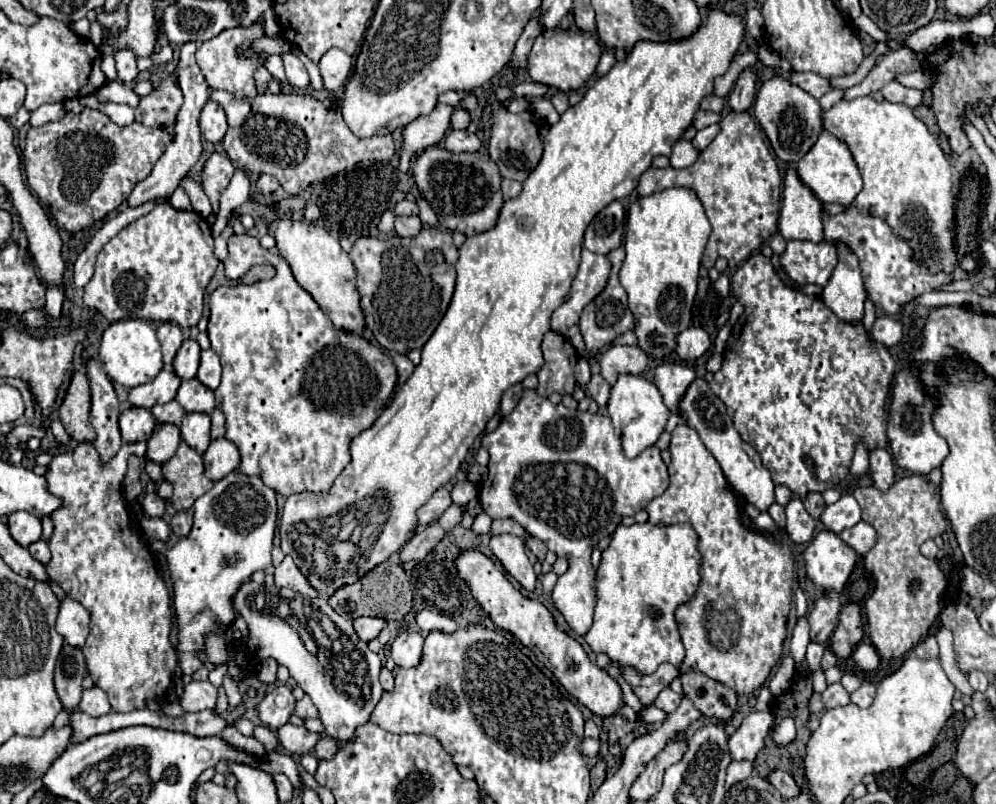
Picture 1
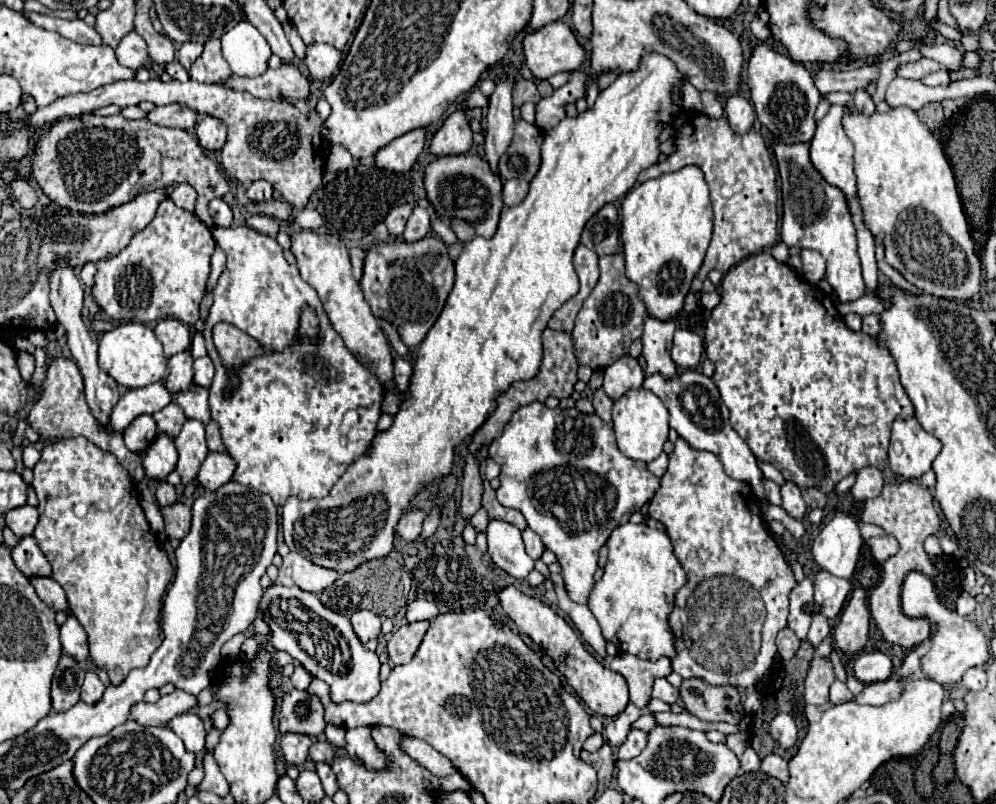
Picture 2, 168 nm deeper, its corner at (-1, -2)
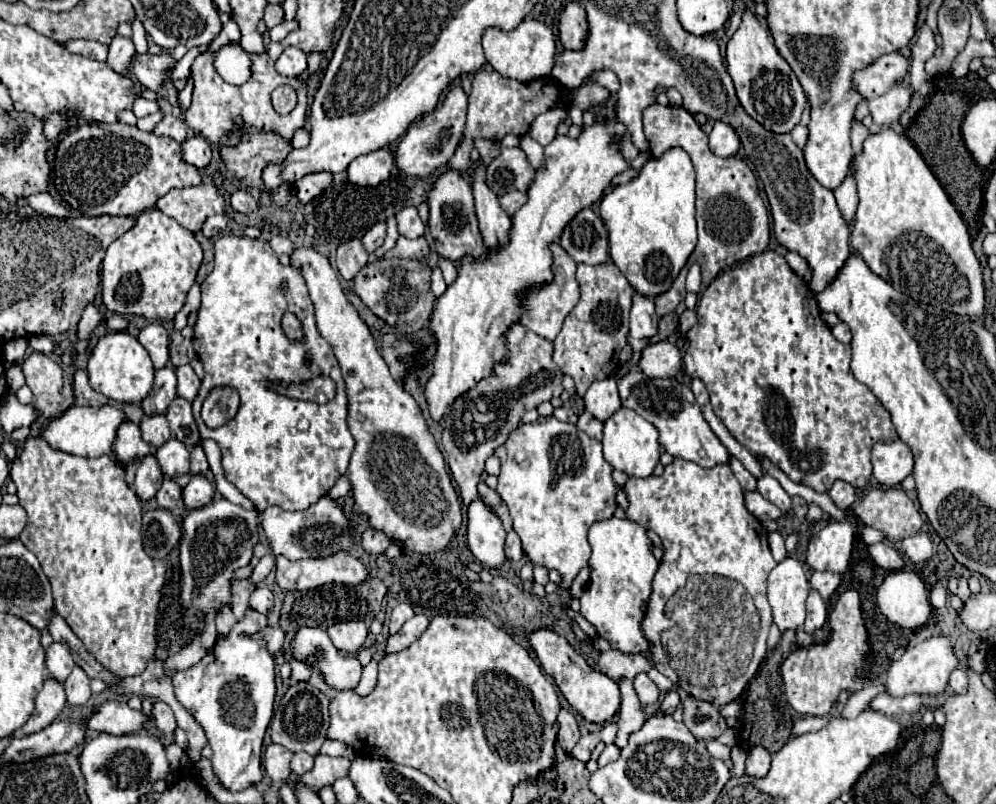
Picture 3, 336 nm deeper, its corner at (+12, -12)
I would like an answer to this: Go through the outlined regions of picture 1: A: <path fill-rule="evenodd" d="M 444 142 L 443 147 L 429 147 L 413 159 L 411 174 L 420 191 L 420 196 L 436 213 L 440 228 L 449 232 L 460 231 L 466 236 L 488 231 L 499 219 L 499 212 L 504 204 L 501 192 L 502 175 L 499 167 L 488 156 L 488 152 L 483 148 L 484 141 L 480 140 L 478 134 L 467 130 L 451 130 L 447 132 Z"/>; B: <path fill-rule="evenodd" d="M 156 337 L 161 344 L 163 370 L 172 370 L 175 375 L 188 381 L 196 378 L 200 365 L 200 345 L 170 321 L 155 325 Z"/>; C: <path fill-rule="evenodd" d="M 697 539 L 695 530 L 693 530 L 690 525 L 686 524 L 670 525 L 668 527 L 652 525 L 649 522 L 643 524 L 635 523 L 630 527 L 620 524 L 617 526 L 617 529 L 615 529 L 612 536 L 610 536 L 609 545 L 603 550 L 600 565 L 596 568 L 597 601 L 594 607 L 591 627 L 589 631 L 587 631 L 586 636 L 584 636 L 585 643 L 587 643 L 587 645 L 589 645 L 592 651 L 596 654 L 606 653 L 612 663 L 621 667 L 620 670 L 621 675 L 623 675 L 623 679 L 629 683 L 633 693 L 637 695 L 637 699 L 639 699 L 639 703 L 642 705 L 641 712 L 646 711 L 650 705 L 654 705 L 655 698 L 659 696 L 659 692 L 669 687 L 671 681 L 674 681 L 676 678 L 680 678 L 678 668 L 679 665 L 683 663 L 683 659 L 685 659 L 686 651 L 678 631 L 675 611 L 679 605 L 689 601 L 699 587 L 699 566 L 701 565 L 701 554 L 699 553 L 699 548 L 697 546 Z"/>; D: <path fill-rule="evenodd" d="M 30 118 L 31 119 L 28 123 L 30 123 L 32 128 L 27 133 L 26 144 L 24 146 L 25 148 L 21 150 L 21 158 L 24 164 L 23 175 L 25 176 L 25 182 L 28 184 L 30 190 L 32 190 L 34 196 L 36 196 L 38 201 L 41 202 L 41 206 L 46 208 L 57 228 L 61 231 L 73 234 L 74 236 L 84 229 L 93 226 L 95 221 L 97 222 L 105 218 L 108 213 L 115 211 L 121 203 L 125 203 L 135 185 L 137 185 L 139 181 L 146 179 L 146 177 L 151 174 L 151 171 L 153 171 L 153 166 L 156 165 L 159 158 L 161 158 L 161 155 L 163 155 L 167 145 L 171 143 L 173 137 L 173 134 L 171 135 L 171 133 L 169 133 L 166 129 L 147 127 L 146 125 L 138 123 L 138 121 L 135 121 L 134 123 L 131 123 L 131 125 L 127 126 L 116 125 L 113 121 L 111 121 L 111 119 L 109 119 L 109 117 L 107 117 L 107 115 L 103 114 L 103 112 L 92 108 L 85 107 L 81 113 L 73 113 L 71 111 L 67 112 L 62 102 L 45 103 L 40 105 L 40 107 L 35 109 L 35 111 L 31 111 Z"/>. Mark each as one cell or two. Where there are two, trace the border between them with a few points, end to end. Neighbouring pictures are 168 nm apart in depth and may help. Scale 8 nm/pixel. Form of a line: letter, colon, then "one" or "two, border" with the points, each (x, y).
A: two, border (442, 147), (455, 153), (473, 152), (483, 148)
B: two, border (185, 335), (174, 355), (171, 364), (172, 370)
C: two, border (678, 667), (666, 661), (649, 673), (641, 672), (631, 665), (625, 665), (621, 668)
D: two, border (68, 112), (59, 120), (32, 127)

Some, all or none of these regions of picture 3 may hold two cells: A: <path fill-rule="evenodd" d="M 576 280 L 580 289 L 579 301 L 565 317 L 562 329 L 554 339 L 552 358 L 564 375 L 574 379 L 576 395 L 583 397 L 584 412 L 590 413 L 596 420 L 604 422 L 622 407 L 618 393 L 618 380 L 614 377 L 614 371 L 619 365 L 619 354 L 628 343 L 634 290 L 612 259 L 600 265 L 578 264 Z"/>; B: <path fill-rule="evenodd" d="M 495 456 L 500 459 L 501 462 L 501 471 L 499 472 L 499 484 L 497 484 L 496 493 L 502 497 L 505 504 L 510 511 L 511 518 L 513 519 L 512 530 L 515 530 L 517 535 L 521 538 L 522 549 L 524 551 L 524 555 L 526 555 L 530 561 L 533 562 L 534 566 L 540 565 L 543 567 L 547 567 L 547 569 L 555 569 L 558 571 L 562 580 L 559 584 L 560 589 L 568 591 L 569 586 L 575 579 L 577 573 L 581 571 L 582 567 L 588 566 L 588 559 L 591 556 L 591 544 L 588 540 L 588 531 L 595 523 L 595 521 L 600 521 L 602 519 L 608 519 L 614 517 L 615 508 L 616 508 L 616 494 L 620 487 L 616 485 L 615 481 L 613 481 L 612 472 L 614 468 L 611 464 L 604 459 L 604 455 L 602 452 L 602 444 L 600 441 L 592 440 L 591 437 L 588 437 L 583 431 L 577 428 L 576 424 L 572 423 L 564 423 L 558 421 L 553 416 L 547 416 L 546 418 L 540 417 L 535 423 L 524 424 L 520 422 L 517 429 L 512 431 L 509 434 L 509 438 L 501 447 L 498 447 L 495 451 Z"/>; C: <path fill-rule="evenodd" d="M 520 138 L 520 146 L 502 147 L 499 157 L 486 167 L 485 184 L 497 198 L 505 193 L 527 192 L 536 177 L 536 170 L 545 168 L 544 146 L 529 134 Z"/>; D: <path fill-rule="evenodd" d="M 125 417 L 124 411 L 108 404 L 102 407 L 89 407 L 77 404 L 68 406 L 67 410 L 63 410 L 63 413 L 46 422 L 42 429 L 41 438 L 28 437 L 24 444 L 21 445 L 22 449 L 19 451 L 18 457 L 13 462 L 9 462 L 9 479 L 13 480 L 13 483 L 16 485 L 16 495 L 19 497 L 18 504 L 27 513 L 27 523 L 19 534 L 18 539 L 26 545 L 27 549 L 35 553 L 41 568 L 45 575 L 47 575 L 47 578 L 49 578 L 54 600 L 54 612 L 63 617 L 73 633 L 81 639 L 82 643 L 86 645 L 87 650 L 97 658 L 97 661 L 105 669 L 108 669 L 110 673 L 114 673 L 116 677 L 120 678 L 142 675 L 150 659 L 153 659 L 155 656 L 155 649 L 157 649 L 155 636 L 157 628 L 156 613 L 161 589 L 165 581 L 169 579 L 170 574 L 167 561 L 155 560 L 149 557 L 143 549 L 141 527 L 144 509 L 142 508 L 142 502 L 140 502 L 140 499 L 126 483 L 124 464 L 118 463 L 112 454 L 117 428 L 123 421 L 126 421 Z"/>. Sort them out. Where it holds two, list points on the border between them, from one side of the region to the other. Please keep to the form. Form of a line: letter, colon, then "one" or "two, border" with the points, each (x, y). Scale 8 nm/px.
A: two, border (613, 376), (596, 380), (586, 390), (583, 397)
B: one
C: two, border (520, 145), (526, 160), (536, 169)
D: two, border (41, 438), (51, 447), (70, 454), (87, 457), (95, 457), (101, 454), (112, 456)

